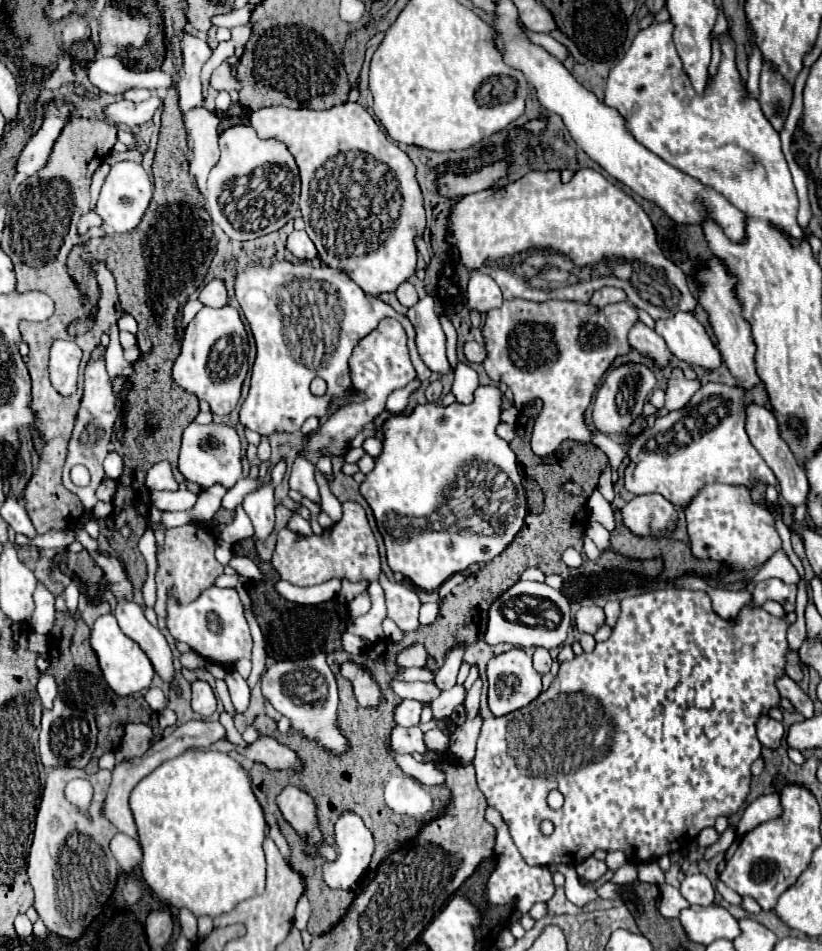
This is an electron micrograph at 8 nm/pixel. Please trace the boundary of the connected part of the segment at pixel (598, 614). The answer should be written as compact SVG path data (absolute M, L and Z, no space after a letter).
M583 604L575 615L575 621L581 633L595 635L595 631L605 623L605 615L603 615L603 609L596 604Z

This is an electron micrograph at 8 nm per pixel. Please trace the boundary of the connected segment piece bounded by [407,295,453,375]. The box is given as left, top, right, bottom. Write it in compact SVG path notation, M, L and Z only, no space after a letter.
M425 295L423 299L419 299L417 305L409 307L407 317L415 325L417 351L421 355L423 363L435 373L441 373L441 375L451 373L453 369L445 355L445 333L433 311L431 295Z

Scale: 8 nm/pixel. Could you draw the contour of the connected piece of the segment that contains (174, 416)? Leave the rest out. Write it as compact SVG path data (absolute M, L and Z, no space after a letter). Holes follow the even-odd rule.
M165 89L163 93L163 111L161 111L161 131L159 143L153 159L153 175L155 175L155 191L143 221L131 233L107 233L101 239L91 239L69 253L67 265L71 277L79 283L83 295L89 295L93 289L93 271L89 269L93 261L99 261L111 269L123 313L129 313L139 323L137 343L141 355L135 363L135 373L131 377L119 377L117 385L129 383L125 397L125 433L119 443L119 455L123 457L123 475L117 481L117 493L113 497L113 513L111 519L115 523L115 533L109 539L111 549L123 557L127 569L141 569L141 581L147 579L147 565L143 555L137 549L137 539L147 529L147 507L151 505L149 489L145 485L145 477L149 471L149 455L153 451L161 451L165 459L171 463L173 477L179 485L187 485L189 491L199 493L201 487L189 483L177 469L177 453L181 445L183 429L195 419L199 413L197 397L183 391L171 379L171 365L181 351L181 331L175 323L179 321L179 311L187 303L187 297L195 293L199 285L203 285L205 273L209 269L211 257L215 253L217 241L213 235L213 223L207 215L207 209L197 207L197 201L205 201L199 189L195 189L195 179L189 173L189 149L187 149L187 133L181 119L179 109L179 93L177 89ZM125 523L133 525L133 541L125 541L119 535L119 527Z

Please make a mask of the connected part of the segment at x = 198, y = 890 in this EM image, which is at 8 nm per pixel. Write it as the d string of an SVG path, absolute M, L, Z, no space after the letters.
M189 749L175 759L161 763L153 773L137 783L129 799L139 841L143 847L141 873L153 893L177 907L189 909L195 917L219 917L235 909L241 901L261 895L265 889L265 817L251 791L249 773L225 753Z

